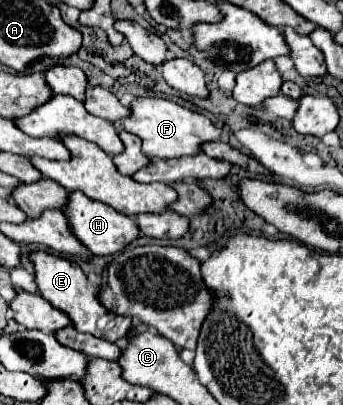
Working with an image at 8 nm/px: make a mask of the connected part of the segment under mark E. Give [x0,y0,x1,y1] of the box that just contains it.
[30,251,132,343]

